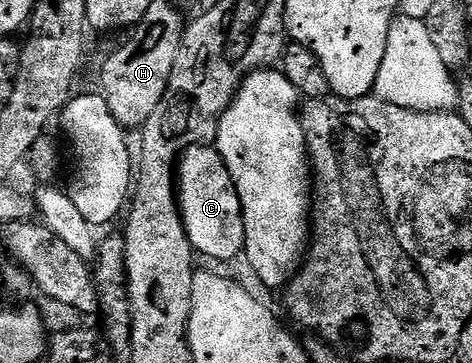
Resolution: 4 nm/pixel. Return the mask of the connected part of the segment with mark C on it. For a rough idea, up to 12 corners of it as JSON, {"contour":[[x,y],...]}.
{"contour":[[209,146],[178,163],[178,204],[193,250],[244,252],[243,208]]}

